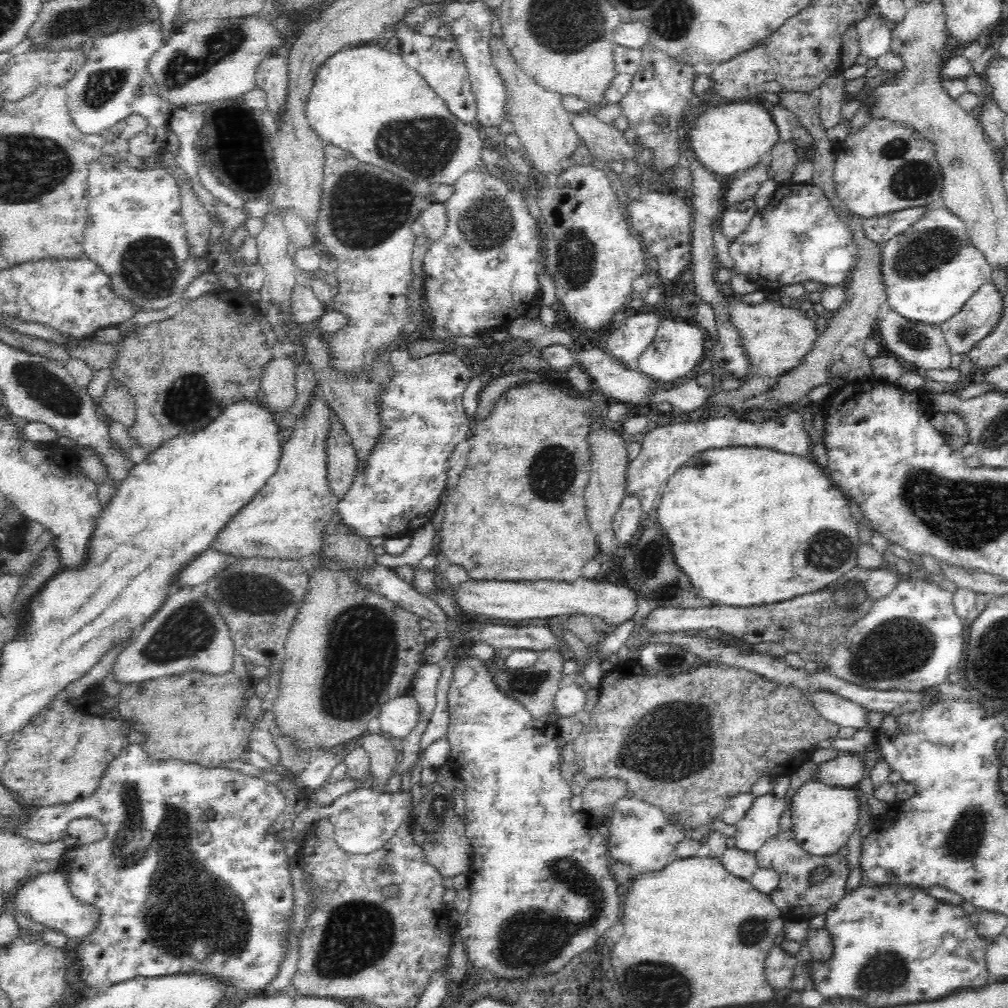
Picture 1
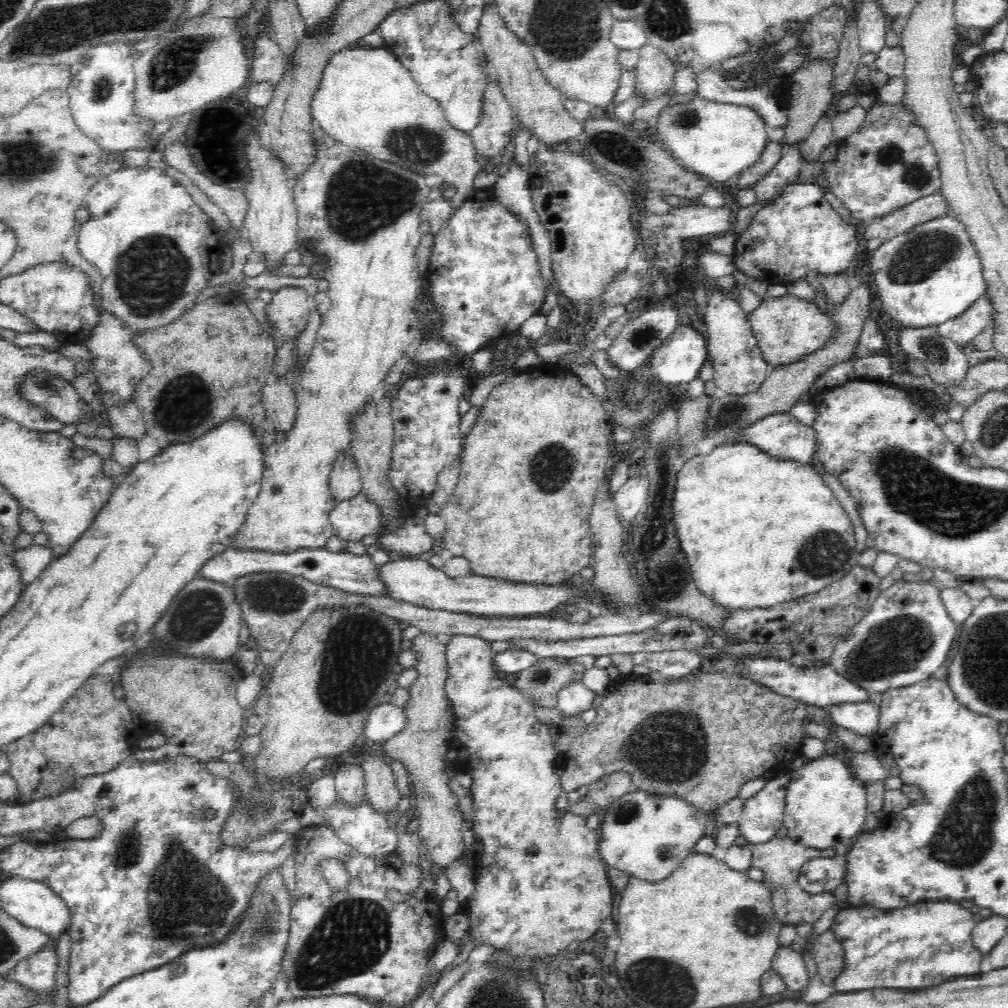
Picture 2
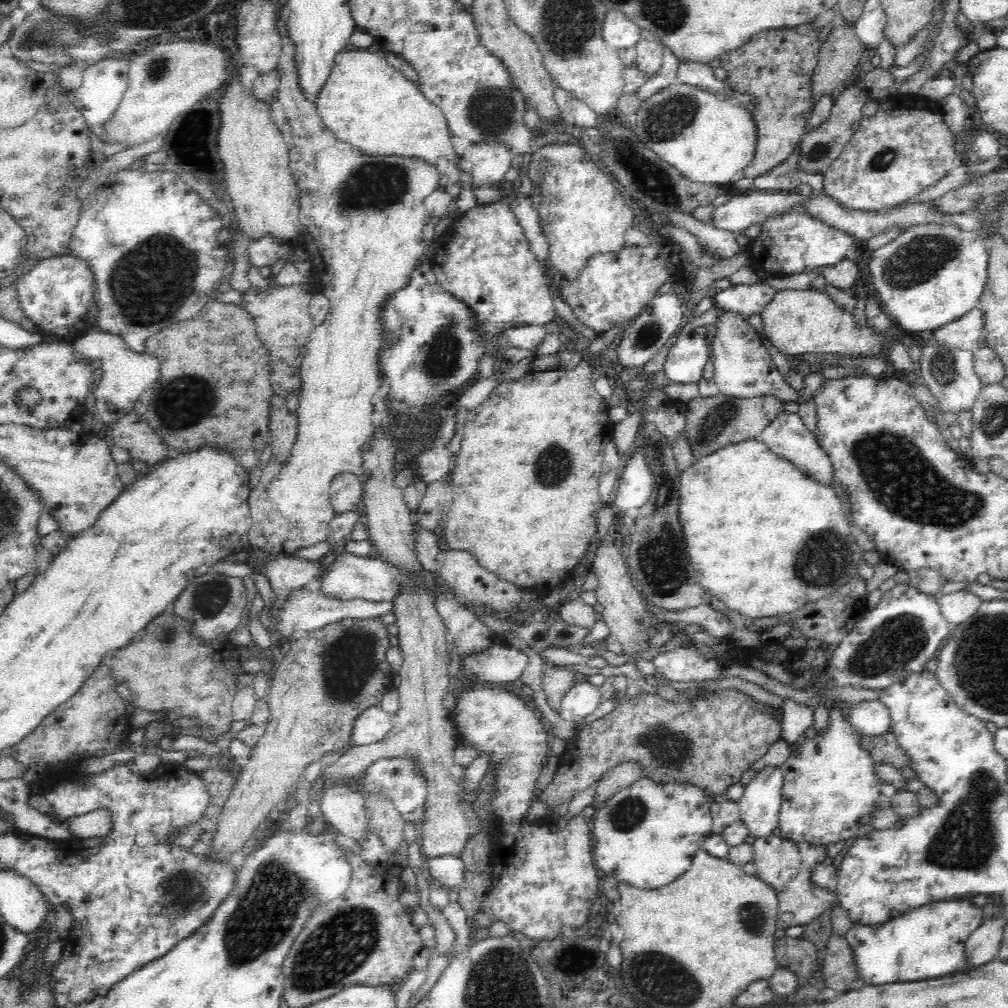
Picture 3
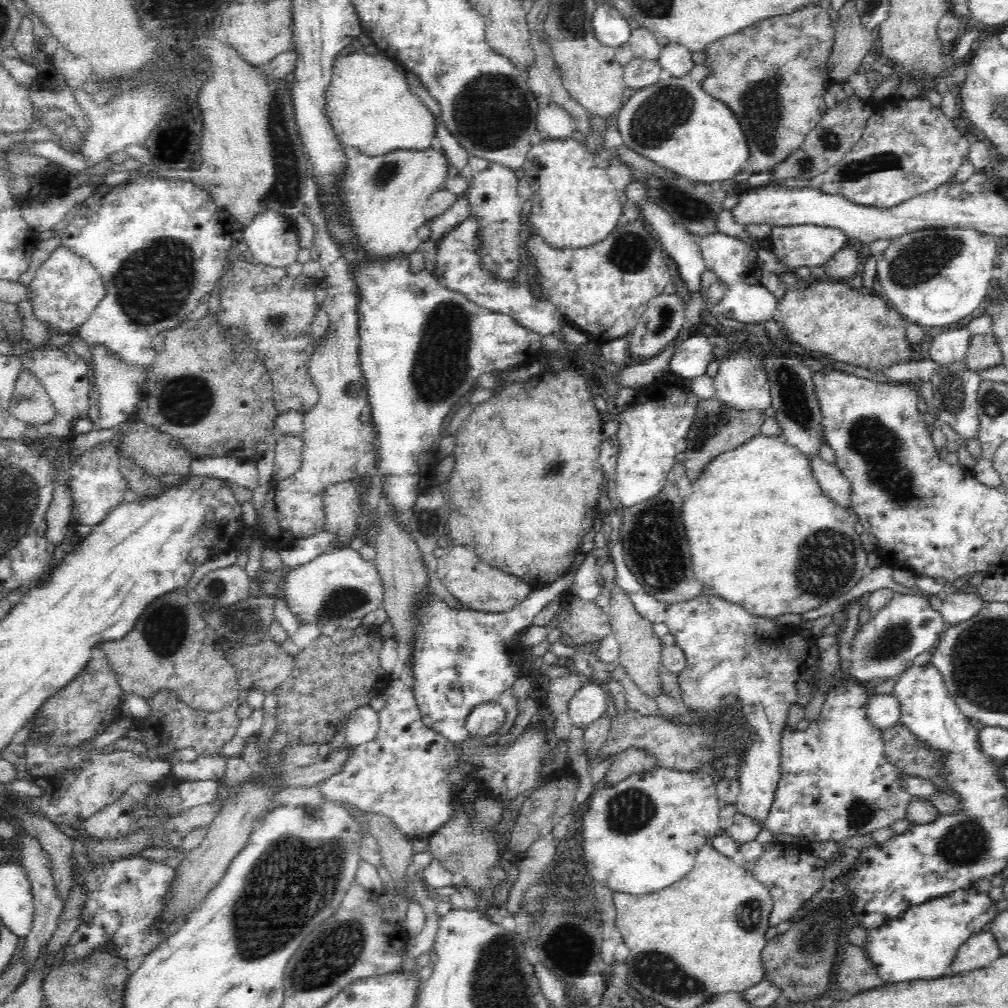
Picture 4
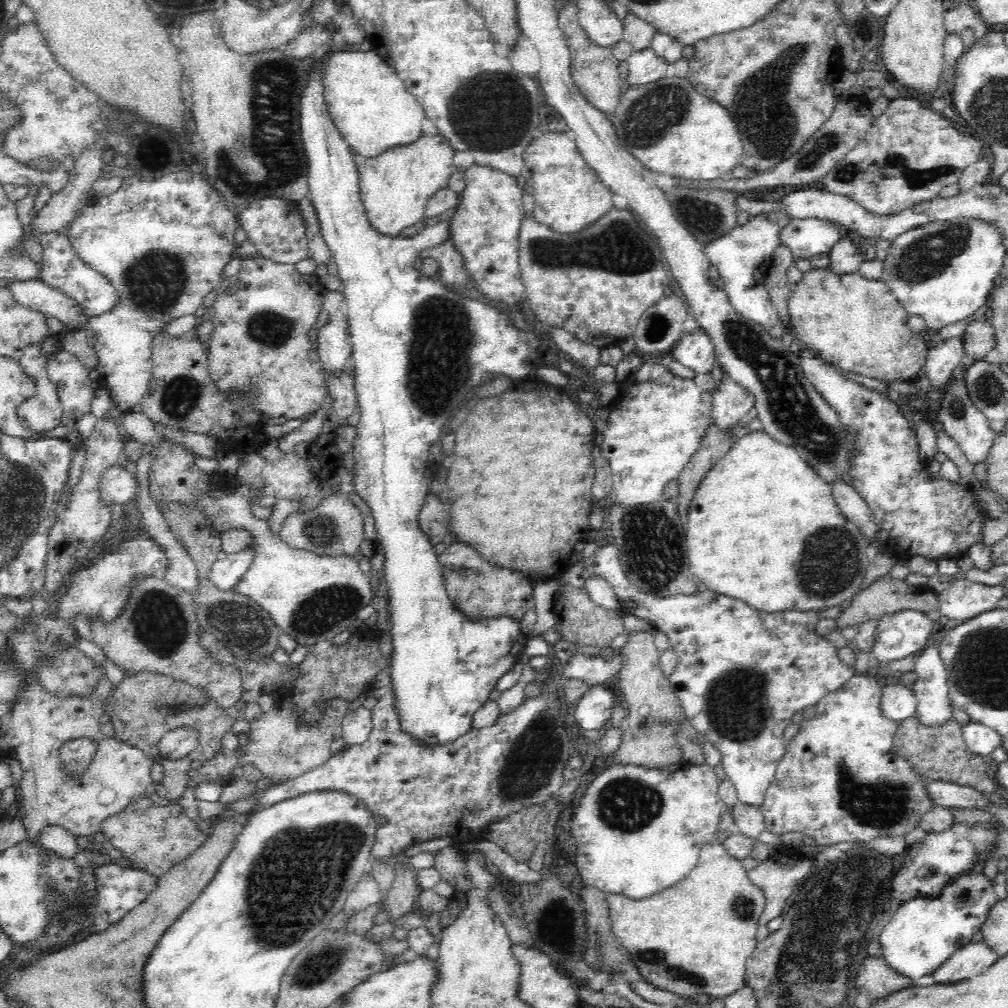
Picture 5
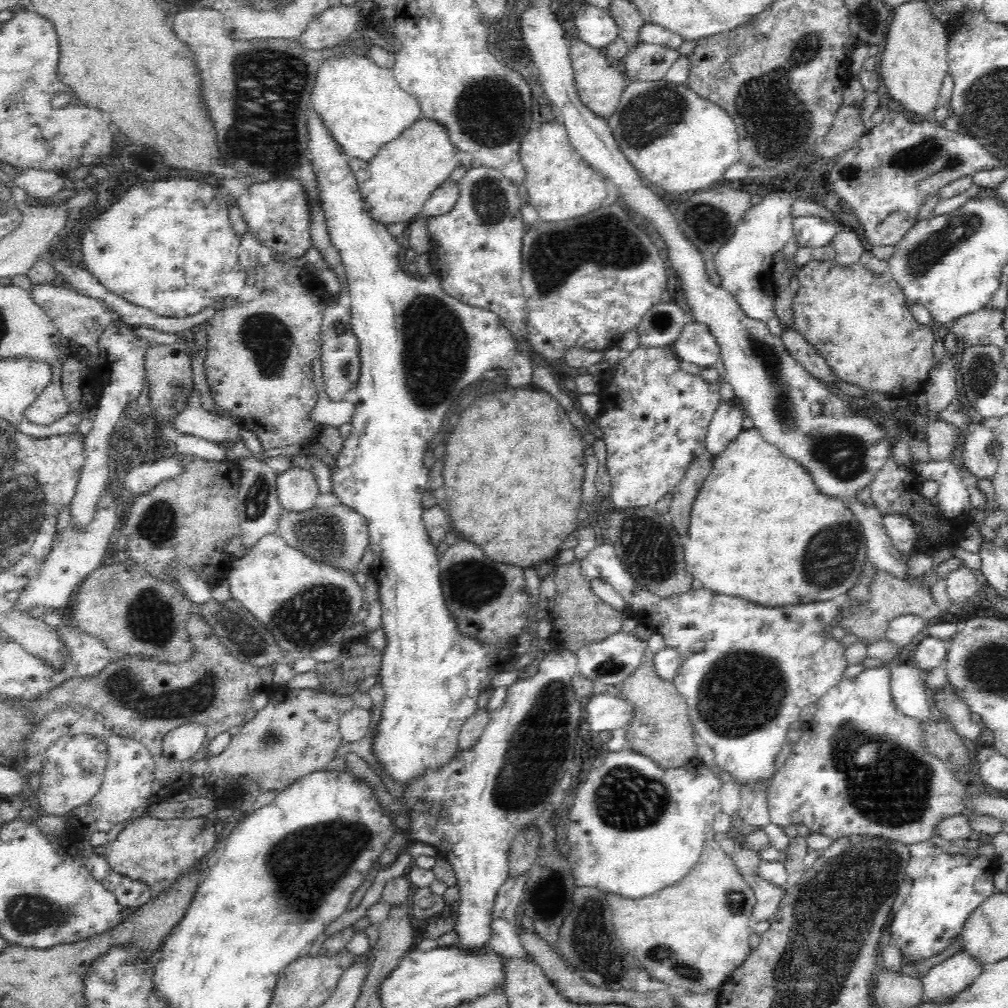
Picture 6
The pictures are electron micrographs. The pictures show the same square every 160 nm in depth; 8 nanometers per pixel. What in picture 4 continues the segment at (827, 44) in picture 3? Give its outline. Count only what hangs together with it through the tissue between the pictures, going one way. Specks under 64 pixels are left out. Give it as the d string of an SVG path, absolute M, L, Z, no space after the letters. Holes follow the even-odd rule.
M846 2L838 10L835 39L826 66L830 85L844 84L849 76L861 70L862 59L872 48L872 33L862 28L854 2Z

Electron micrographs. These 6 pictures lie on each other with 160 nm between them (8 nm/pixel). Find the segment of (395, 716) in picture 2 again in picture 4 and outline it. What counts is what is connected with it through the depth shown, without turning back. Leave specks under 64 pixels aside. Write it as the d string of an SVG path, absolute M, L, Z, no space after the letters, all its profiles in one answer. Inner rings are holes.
M370 705L353 710L346 721L346 746L357 747L374 740L379 728L378 711L374 711Z

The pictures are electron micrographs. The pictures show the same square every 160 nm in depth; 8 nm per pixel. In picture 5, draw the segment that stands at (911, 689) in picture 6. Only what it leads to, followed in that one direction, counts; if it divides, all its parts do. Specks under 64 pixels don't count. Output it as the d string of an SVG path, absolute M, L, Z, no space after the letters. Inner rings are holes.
M900 684L888 685L883 688L880 697L880 714L898 724L914 712L915 698L908 686Z

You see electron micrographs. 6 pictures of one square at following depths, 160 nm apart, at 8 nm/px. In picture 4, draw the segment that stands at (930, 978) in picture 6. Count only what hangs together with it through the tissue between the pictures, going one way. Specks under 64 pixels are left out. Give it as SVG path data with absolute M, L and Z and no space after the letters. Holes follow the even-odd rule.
M980 931L969 936L960 945L950 968L956 974L968 972L968 970L986 966L990 961L996 960L1001 955L994 933L992 931Z

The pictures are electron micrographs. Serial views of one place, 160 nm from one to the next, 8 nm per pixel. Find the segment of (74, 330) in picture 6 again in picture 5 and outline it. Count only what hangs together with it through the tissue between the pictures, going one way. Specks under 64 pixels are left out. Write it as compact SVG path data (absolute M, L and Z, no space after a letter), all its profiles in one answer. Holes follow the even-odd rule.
M39 278L8 283L10 296L26 308L54 317L64 324L67 331L85 326L88 318L79 314L77 304L61 292L46 286Z

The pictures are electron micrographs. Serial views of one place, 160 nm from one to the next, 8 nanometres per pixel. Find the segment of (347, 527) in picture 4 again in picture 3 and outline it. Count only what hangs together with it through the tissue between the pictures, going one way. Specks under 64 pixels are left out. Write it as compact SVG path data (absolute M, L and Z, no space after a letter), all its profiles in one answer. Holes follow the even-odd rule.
M353 472L338 473L331 480L330 500L335 513L346 512L361 504L362 477Z

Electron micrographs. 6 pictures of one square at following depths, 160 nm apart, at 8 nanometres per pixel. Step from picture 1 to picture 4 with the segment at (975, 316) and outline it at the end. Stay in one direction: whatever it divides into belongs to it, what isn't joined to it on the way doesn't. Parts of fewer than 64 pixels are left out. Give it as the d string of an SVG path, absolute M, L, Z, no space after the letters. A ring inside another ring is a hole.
M968 325L965 328L954 328L954 330L942 332L932 339L928 358L938 363L964 359L970 347L971 334Z

